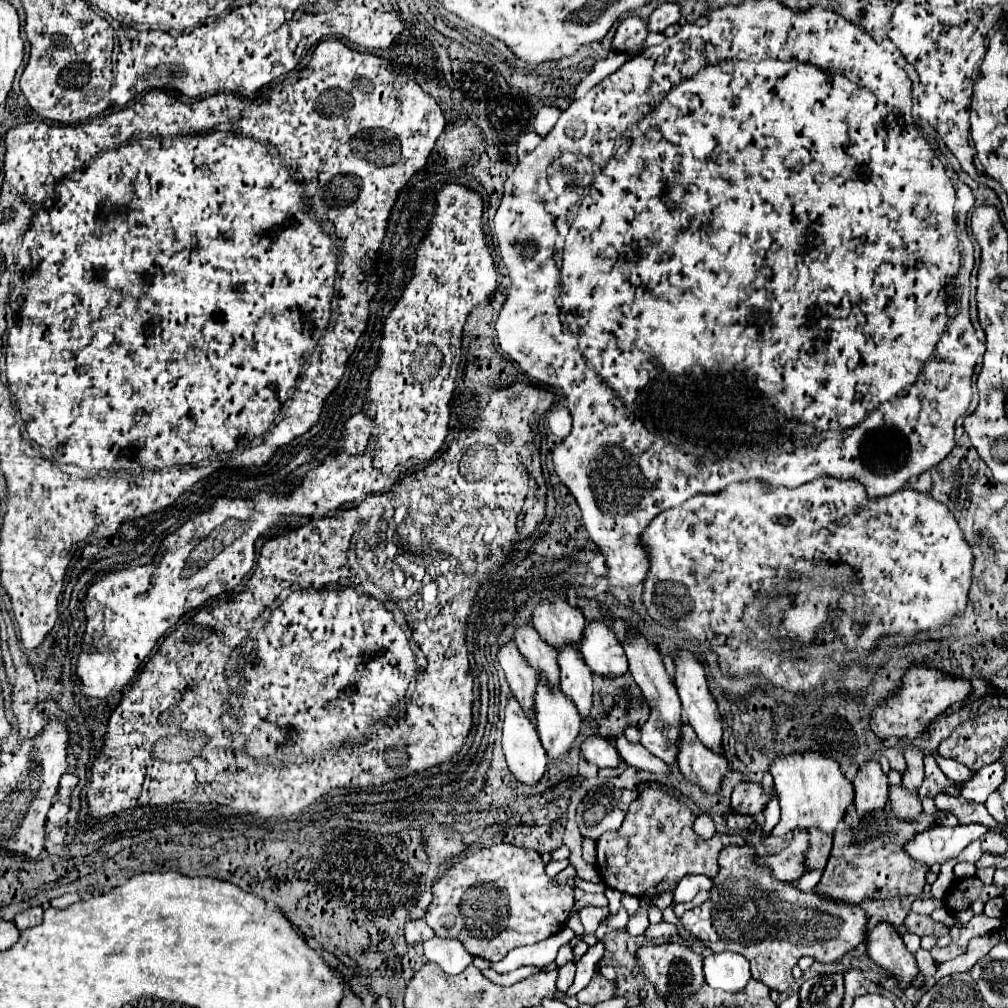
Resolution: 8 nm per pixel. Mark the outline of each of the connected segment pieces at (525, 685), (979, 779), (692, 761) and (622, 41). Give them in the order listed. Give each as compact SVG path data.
M510 642L498 650L498 662L506 674L506 680L510 684L514 698L522 706L526 718L530 718L530 722L536 724L534 696L536 696L538 678L536 678L534 670L530 670L530 666L526 666L526 660L520 656L514 642Z
M1002 760L982 768L978 774L974 774L972 780L962 784L962 796L970 802L980 802L984 804L986 798L1002 784L1004 780L1004 766Z
M688 724L682 726L678 768L690 782L700 784L706 792L716 792L728 772L726 758L706 750Z
M630 16L618 24L618 30L612 40L612 50L630 54L632 50L640 50L646 40L646 22L638 16Z

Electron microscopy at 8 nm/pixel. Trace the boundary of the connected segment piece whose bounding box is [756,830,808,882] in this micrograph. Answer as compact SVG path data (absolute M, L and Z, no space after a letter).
M798 834L792 838L788 848L784 848L780 854L774 856L756 856L756 864L766 866L772 870L772 876L776 880L798 880L802 876L802 858L808 846L808 834Z

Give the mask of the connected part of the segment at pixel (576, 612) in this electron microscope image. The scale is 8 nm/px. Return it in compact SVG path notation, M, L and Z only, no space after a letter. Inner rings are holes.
M554 598L552 602L538 604L532 622L540 638L554 650L562 650L564 646L580 648L586 622L580 608L572 608L566 600Z

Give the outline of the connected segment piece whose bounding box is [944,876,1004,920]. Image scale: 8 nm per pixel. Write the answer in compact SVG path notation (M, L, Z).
M968 876L968 878L954 878L946 896L944 896L944 904L946 904L946 910L954 916L956 920L956 914L970 908L974 900L990 900L994 896L1000 896L1004 890L998 888L998 886L984 886L980 882L978 876Z

